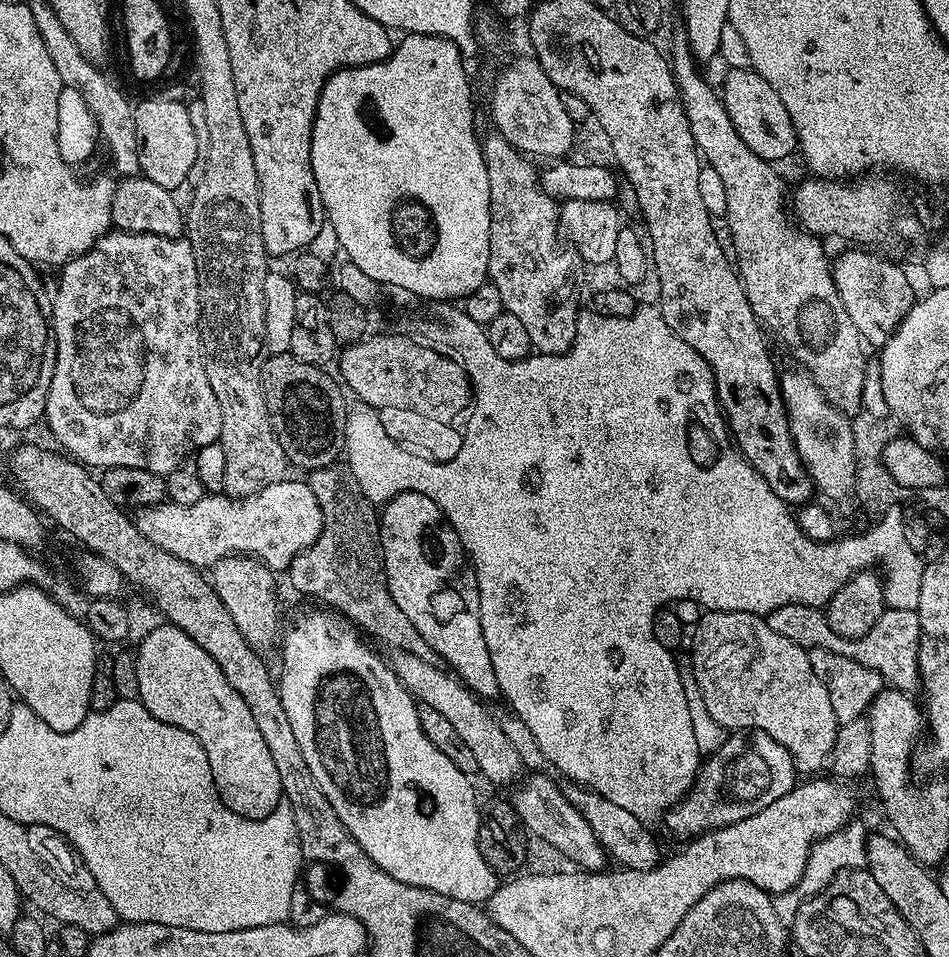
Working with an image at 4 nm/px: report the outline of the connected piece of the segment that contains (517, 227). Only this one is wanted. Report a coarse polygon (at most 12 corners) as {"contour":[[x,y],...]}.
{"contour":[[533,161],[490,178],[488,280],[537,353],[576,337],[561,205]]}

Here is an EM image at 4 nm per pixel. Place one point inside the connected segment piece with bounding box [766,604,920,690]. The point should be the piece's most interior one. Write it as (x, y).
(890, 646)

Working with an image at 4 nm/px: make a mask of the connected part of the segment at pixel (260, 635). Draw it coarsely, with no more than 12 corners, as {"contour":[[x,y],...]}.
{"contour":[[222,558],[210,583],[248,645],[267,653],[276,632],[272,569]]}

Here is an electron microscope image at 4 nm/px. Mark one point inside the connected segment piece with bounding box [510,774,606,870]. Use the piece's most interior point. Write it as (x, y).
(542, 806)

